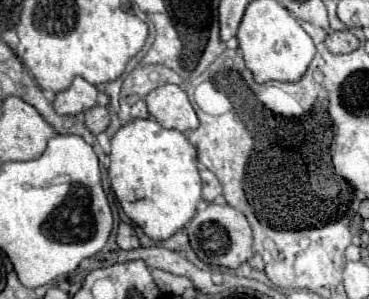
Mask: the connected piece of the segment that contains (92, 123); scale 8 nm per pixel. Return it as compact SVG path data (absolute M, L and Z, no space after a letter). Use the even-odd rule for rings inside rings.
M93 107L93 109L89 109L85 115L85 125L87 125L87 129L93 133L93 135L99 135L101 131L105 131L107 129L107 125L109 125L109 111L107 111L107 107Z

